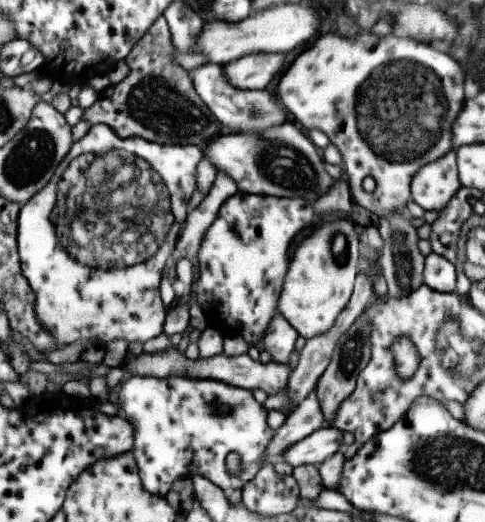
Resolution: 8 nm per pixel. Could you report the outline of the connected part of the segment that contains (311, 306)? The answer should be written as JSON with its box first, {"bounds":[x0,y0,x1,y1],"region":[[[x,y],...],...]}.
{"bounds":[277,218,360,340],"region":[[[341,218],[317,221],[317,225],[312,224],[313,231],[309,237],[306,236],[297,245],[277,299],[278,313],[295,329],[299,337],[306,340],[325,333],[334,324],[352,295],[354,279],[359,272],[356,265],[357,235],[360,234],[356,225]]]}

